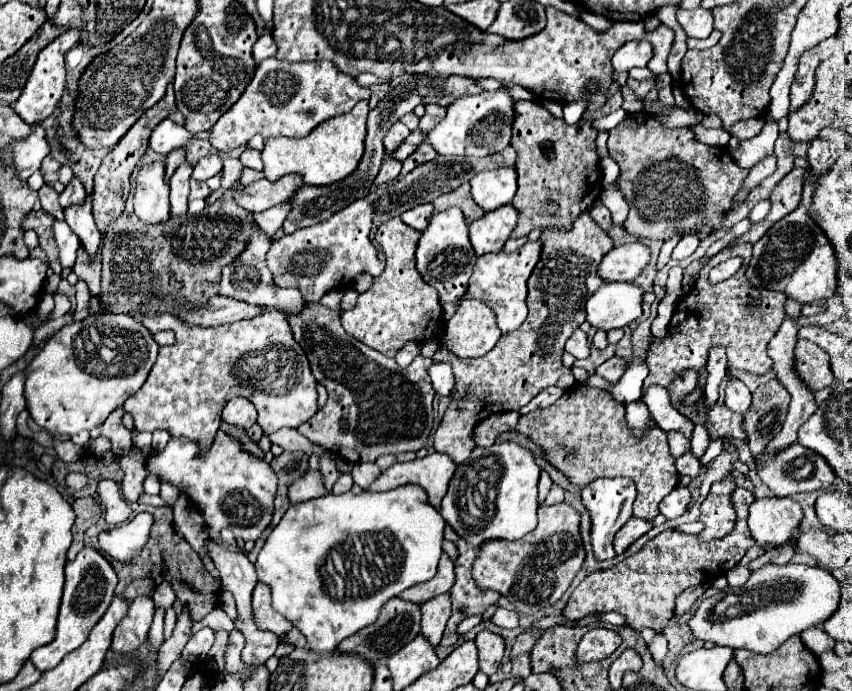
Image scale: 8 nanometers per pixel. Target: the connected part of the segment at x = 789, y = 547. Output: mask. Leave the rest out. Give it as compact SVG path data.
M787 543L787 545L781 545L781 547L775 547L771 551L765 551L757 561L753 561L749 565L751 571L767 565L767 563L777 563L777 565L783 565L783 563L789 563L791 557L795 555L795 543Z

